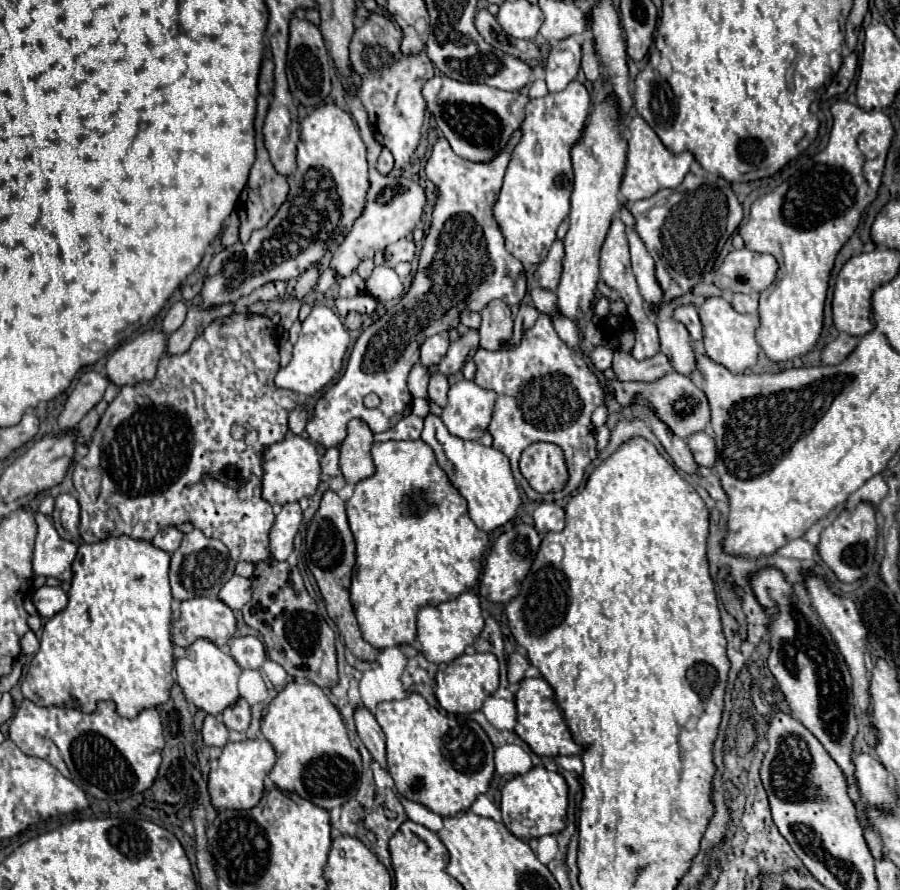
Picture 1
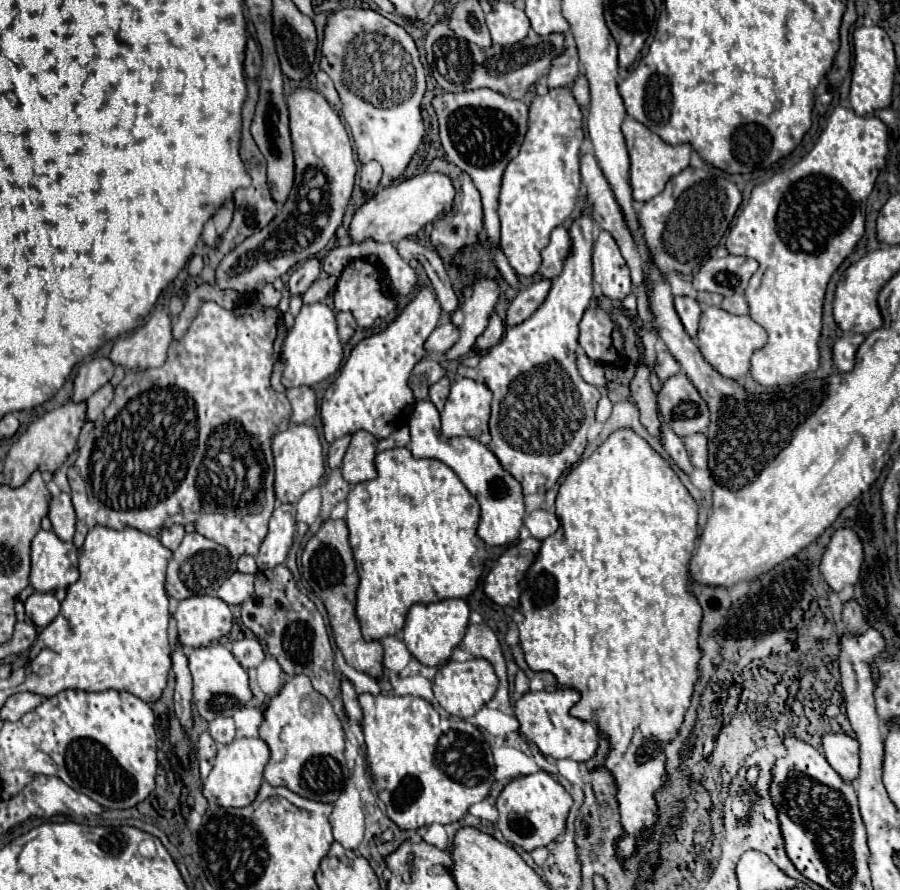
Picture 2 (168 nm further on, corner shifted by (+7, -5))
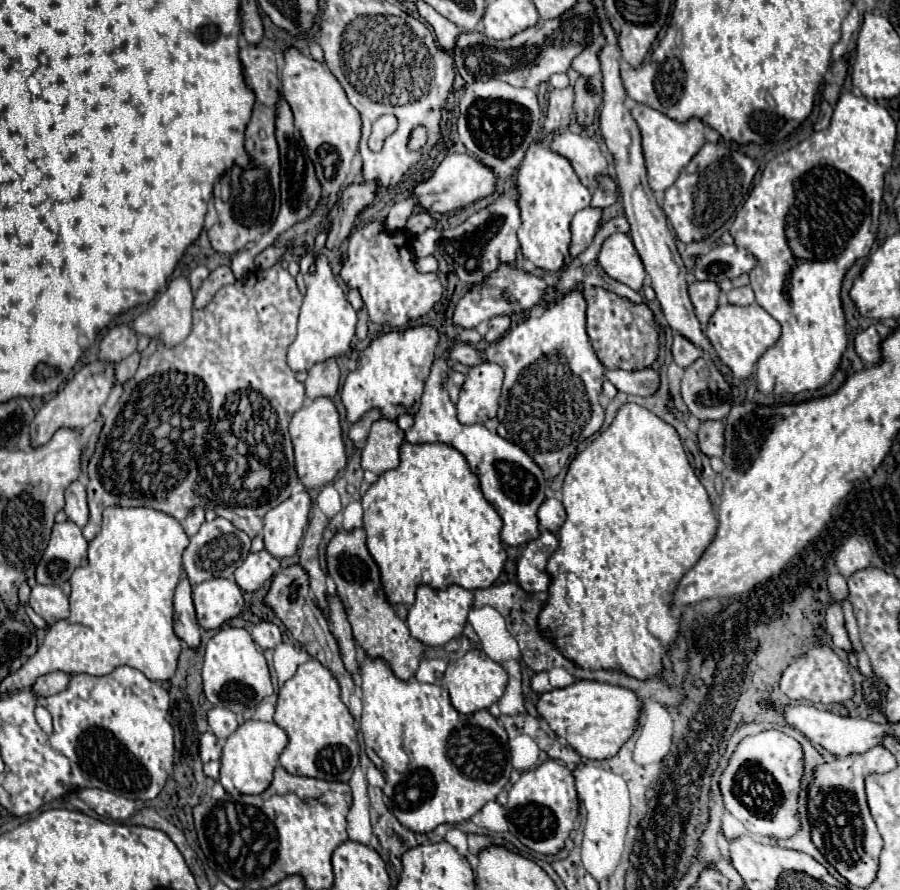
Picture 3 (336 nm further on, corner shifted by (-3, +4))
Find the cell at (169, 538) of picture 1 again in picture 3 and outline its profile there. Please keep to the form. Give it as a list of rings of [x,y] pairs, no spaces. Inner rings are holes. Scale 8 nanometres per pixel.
[[[194,508],[194,510],[186,516],[186,520],[182,522],[184,532],[186,532],[188,536],[194,536],[194,532],[198,532],[198,528],[202,526],[202,522],[204,522],[204,508]]]

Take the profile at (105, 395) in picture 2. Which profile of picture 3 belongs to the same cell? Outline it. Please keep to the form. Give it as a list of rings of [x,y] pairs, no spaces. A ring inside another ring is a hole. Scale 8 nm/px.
[[[132,352],[132,354],[126,356],[124,360],[120,360],[120,362],[116,364],[118,382],[130,380],[130,376],[134,376],[134,372],[136,372],[136,368],[138,368],[138,362],[140,362],[140,352]]]

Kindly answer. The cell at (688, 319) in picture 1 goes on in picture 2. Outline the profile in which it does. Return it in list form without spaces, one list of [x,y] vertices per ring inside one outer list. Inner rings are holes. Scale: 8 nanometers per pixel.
[[[676,297],[674,307],[676,307],[676,313],[678,313],[686,333],[692,335],[692,339],[694,339],[696,331],[698,331],[698,319],[700,319],[698,301],[692,299],[692,297]]]

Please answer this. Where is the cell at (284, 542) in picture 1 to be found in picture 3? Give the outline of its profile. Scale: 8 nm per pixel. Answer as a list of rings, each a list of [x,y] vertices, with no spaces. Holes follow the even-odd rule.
[[[308,492],[294,494],[276,508],[272,508],[264,516],[266,550],[278,560],[294,556],[298,550],[298,542],[304,534],[304,528],[308,526],[308,514],[310,514]]]

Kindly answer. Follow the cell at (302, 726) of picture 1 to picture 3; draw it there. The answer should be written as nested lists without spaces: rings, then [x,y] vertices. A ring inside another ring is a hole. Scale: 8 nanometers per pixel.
[[[312,658],[306,664],[300,664],[296,674],[286,680],[278,694],[274,722],[288,734],[288,746],[280,756],[280,764],[286,772],[322,780],[350,780],[358,764],[354,718],[340,700],[338,680],[318,660]]]

